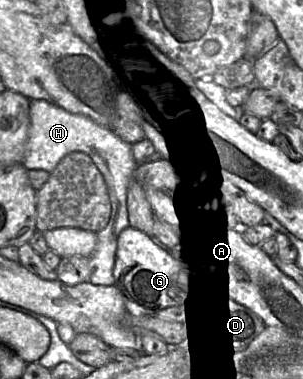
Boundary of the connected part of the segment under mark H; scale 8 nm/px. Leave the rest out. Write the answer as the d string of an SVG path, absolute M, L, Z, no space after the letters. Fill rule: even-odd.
M42 99L29 102L30 125L22 163L27 170L41 169L52 172L59 161L71 152L80 151L92 158L102 173L111 203L111 215L107 226L97 233L97 244L90 256L91 276L94 285L115 284L113 269L116 260L117 240L120 233L129 227L127 192L138 163L134 159L132 144L123 141L111 130L98 125L91 118L73 114Z

